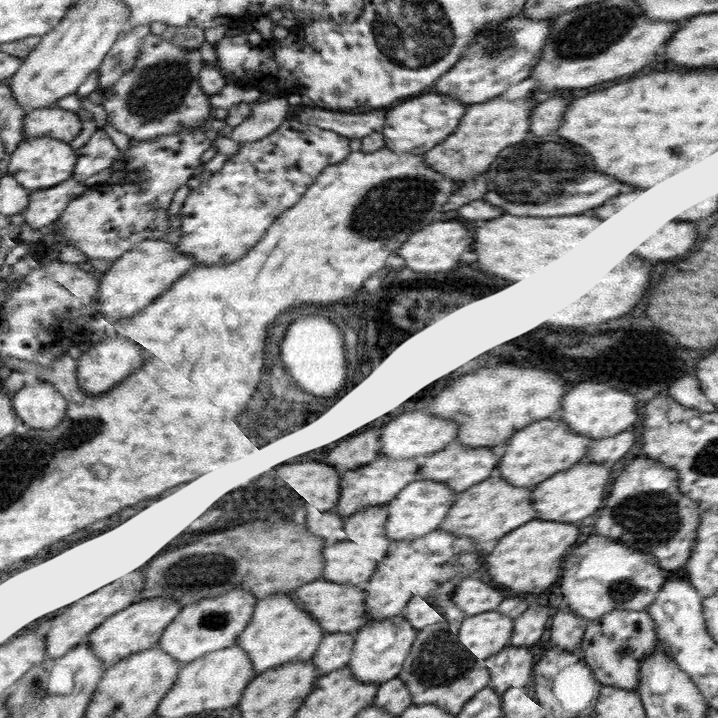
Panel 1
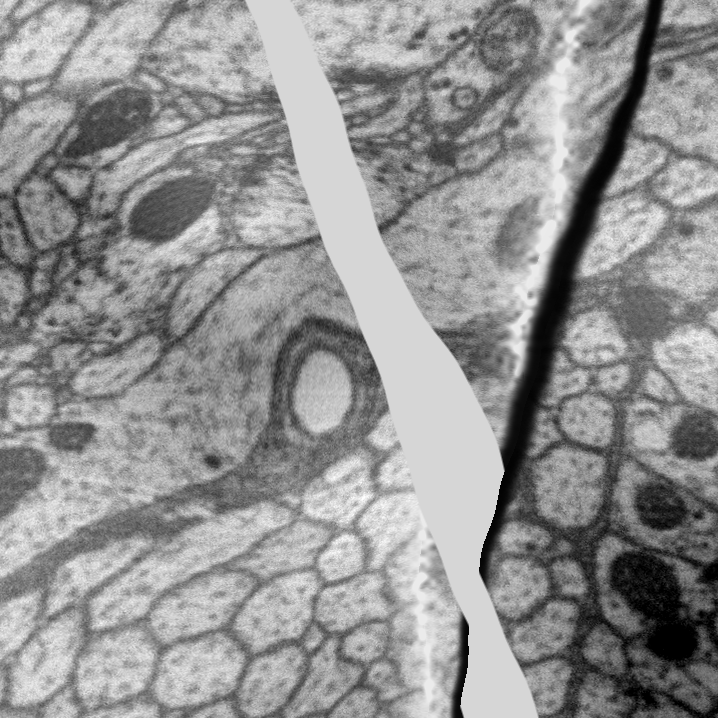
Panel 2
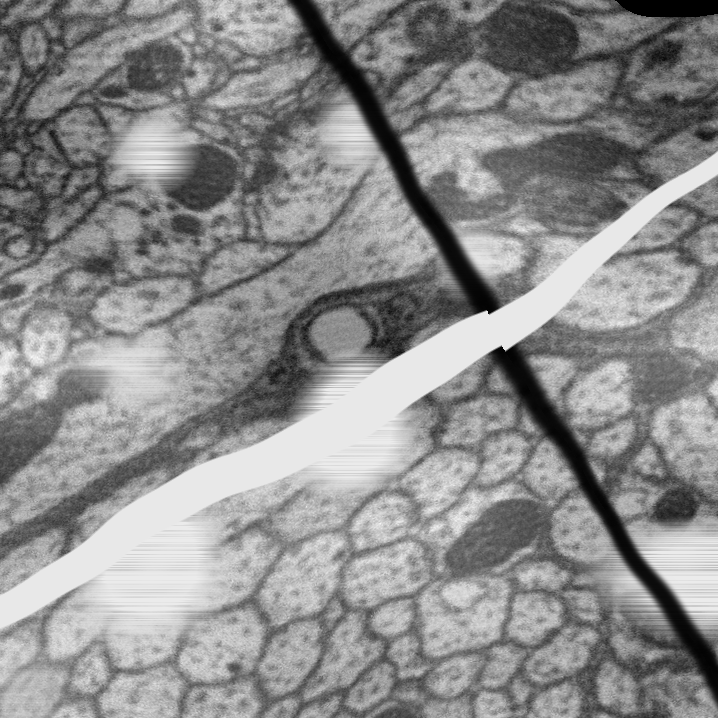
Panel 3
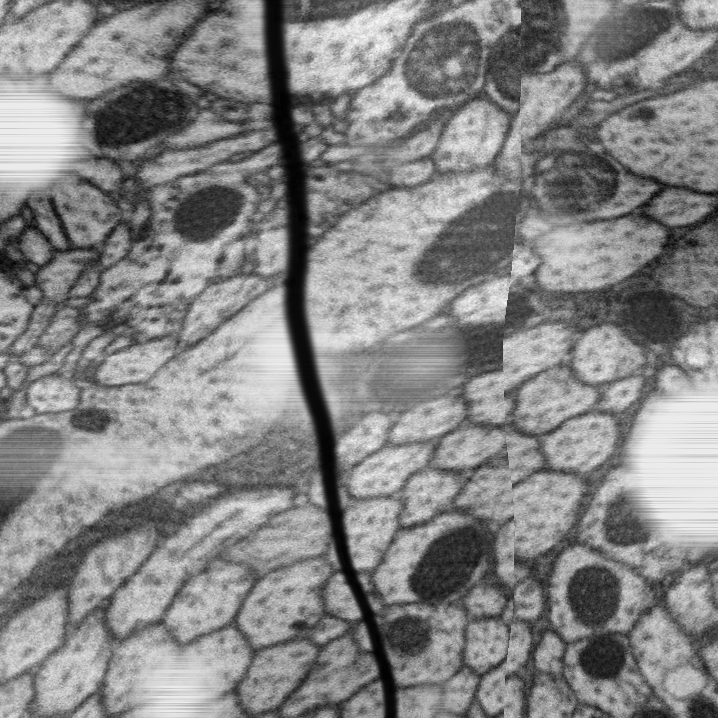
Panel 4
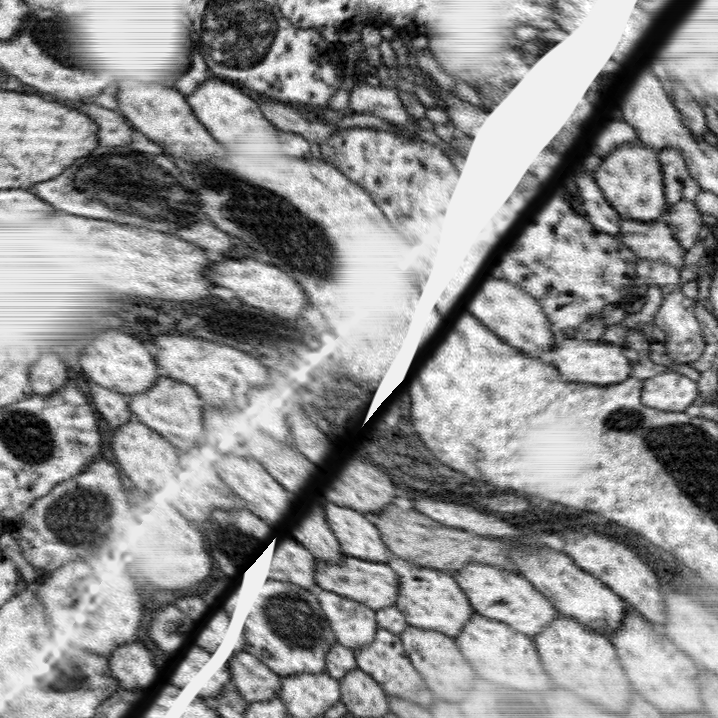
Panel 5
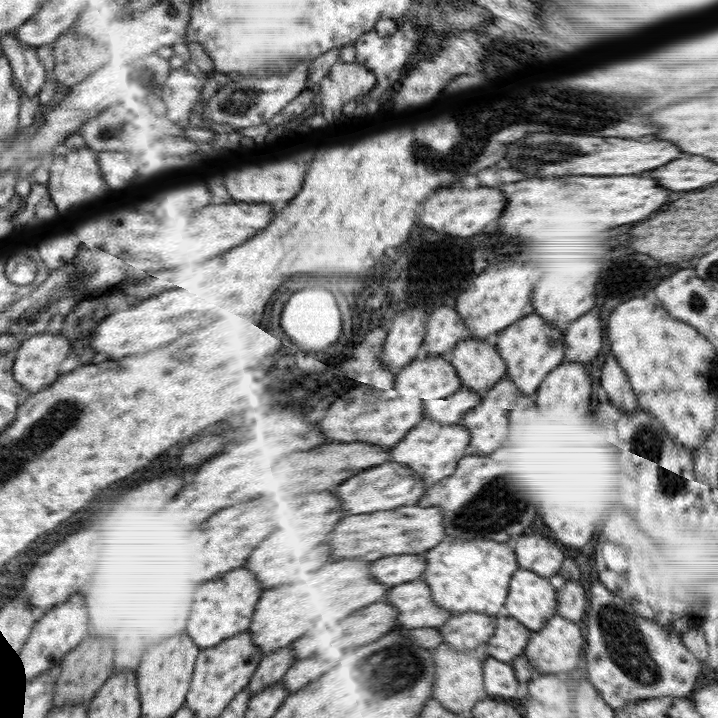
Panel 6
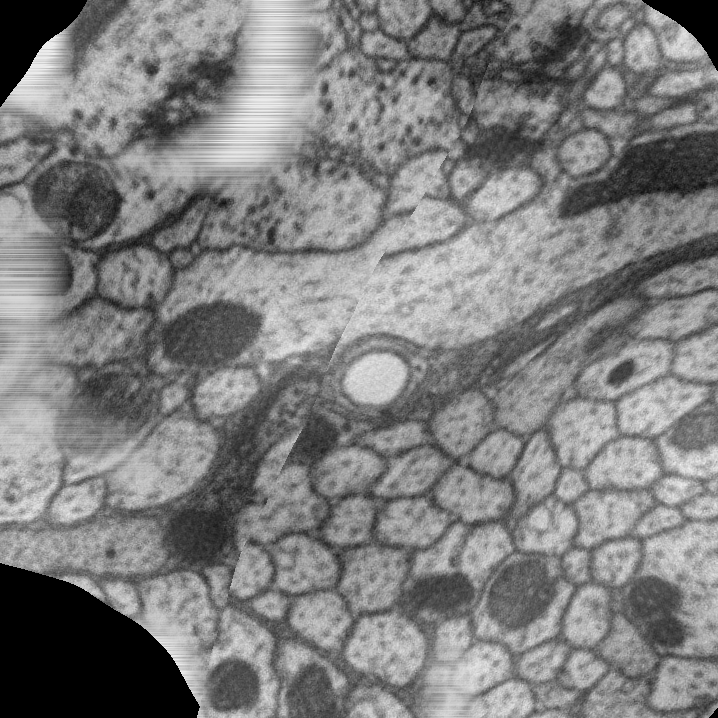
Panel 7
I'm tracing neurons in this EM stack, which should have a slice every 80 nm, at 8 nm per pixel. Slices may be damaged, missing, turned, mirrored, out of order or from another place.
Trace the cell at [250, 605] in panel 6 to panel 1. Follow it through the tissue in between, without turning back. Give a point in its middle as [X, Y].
[214, 682]

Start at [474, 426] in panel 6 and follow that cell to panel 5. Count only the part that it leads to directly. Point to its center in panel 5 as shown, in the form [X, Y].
[265, 496]

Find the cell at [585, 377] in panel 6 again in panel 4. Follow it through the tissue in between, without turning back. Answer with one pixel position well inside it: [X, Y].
[582, 443]

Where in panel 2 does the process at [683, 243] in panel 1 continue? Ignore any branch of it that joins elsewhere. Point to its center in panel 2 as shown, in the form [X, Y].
[685, 181]

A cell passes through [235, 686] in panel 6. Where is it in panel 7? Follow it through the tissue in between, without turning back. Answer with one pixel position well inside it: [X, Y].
[702, 442]

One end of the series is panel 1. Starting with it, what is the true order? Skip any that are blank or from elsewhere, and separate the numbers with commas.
1, 7, 5, 4, 2, 3, 6

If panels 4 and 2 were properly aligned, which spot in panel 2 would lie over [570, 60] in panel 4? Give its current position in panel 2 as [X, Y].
[629, 34]

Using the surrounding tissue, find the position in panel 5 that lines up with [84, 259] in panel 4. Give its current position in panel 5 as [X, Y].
[649, 233]

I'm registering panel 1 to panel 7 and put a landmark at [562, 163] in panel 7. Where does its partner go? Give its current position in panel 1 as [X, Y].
[60, 387]

